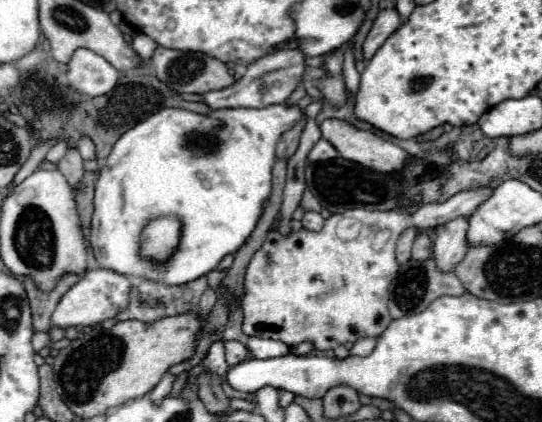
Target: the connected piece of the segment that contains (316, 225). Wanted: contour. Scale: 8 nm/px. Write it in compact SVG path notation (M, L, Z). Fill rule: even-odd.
M305 211L301 223L303 223L303 227L309 229L309 231L321 231L325 219L323 219L319 213L315 213L315 211Z

